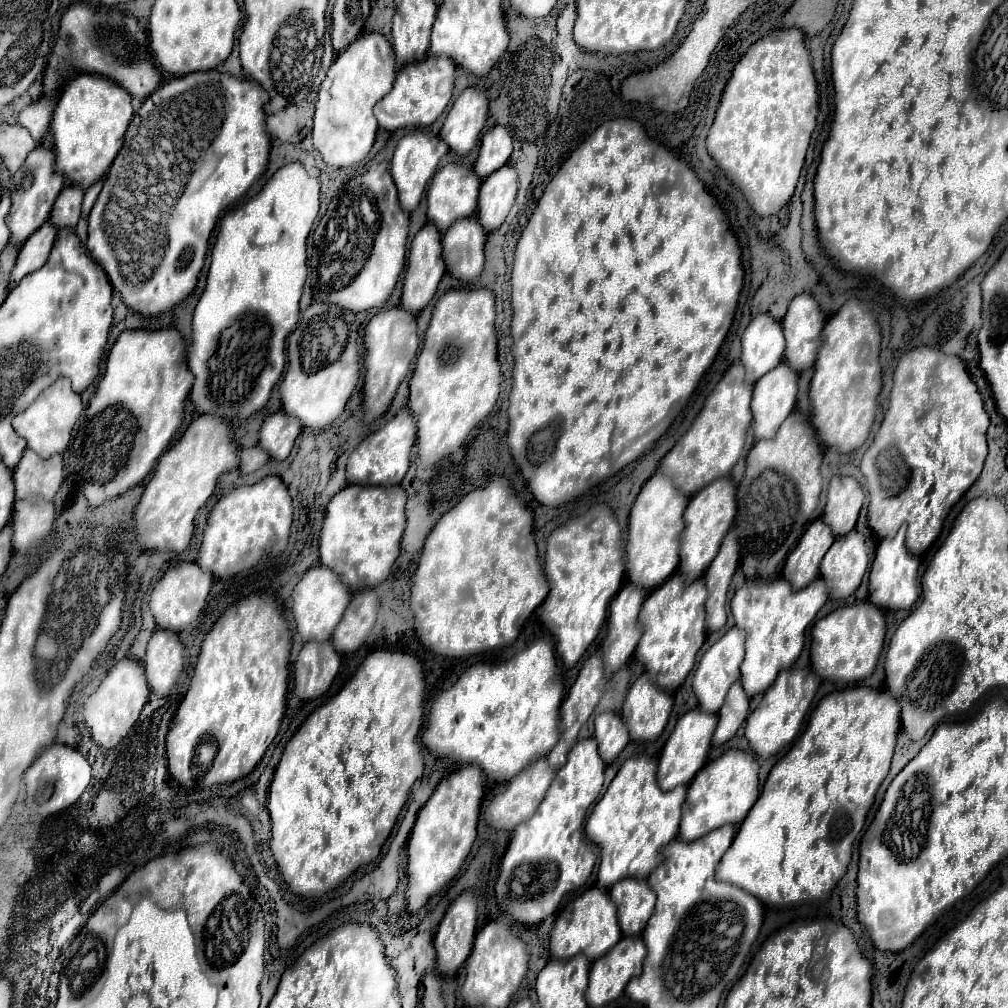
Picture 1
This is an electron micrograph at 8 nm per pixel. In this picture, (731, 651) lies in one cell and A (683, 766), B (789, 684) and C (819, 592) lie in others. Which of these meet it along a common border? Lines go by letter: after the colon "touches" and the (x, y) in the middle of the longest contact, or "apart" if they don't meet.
A: touches (706, 712)
B: apart
C: touches (743, 649)

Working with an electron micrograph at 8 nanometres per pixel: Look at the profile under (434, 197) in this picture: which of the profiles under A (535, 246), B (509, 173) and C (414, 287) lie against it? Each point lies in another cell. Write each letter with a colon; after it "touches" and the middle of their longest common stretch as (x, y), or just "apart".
A: apart
B: touches (477, 197)
C: touches (435, 226)

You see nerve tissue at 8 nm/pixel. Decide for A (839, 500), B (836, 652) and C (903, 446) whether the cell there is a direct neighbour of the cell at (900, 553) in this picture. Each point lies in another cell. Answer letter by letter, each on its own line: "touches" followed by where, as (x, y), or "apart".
A: apart
B: touches (875, 606)
C: touches (895, 534)

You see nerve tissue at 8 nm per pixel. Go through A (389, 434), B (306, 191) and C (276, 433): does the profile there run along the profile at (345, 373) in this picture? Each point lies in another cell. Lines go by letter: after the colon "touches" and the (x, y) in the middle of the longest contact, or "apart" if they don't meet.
A: apart
B: touches (285, 347)
C: touches (293, 416)

